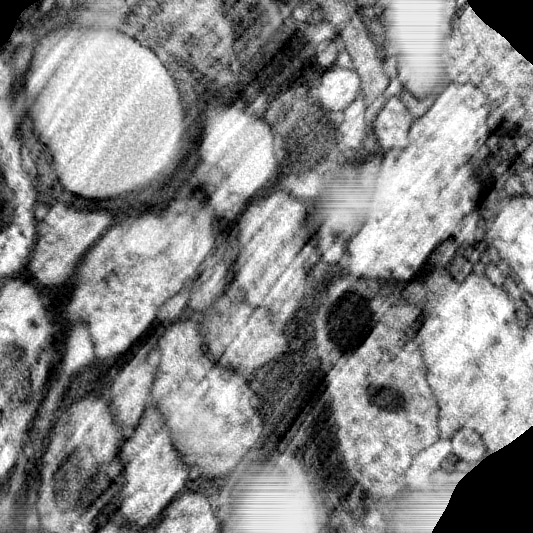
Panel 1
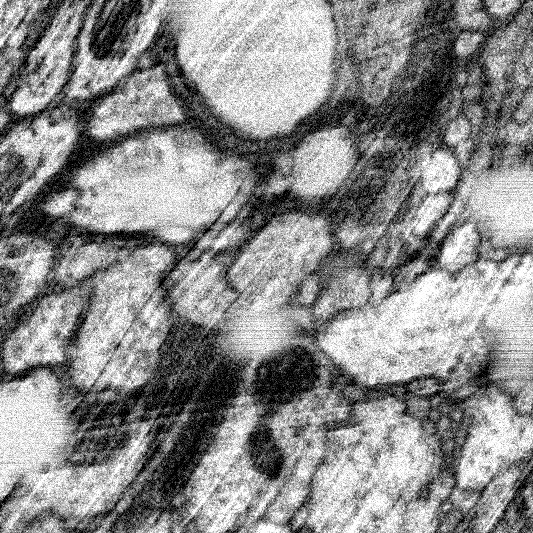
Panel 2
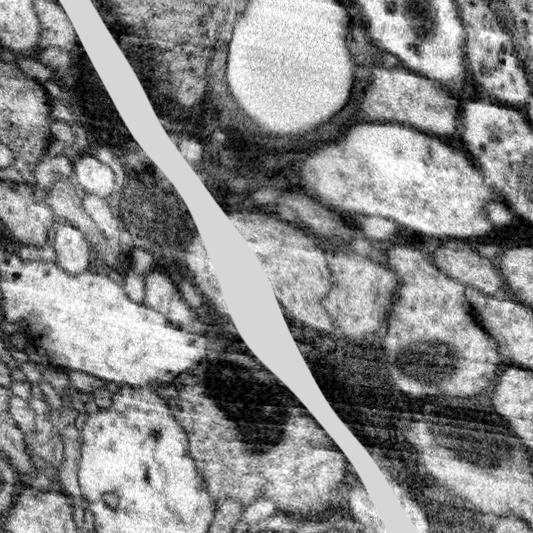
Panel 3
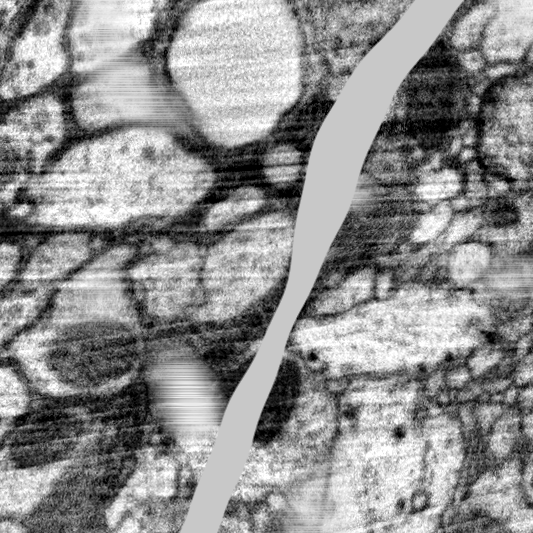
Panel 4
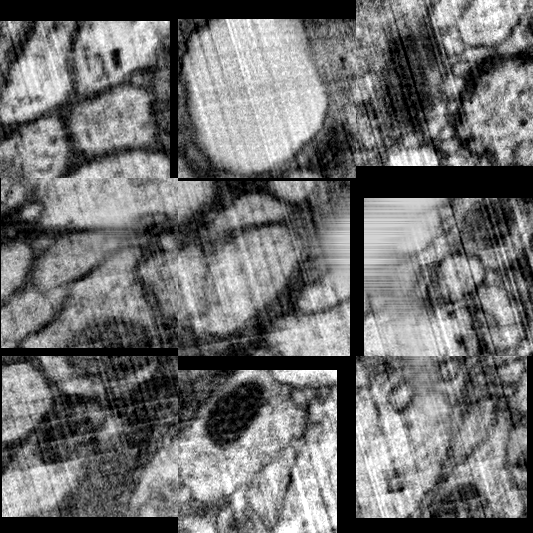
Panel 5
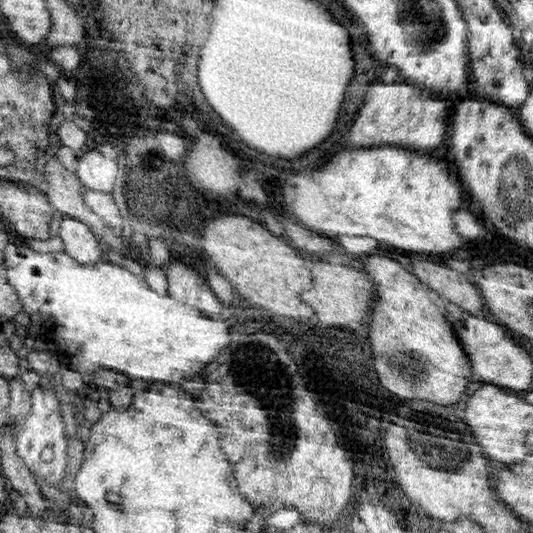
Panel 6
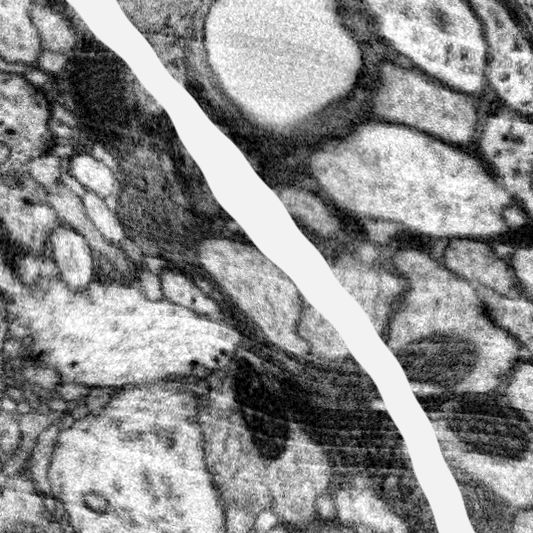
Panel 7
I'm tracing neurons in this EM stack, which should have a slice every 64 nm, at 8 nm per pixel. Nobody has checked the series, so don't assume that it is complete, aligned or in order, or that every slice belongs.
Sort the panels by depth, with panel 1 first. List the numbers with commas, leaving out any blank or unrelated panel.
1, 2, 6, 3, 7, 4, 5

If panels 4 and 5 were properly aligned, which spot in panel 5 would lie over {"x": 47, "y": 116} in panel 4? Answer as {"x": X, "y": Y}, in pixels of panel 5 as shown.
{"x": 49, "y": 142}

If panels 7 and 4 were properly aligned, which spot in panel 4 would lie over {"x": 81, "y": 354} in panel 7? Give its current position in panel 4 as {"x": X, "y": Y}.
{"x": 453, "y": 339}

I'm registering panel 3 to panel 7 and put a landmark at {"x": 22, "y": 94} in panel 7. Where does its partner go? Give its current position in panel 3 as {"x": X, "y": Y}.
{"x": 27, "y": 89}

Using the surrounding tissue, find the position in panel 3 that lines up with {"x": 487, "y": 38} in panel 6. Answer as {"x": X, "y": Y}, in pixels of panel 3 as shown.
{"x": 485, "y": 44}

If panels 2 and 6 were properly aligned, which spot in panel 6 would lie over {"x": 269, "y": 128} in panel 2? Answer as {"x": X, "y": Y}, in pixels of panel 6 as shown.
{"x": 264, "y": 140}

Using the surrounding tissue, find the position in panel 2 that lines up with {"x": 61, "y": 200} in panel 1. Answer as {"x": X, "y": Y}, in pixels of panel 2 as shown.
{"x": 165, "y": 64}

